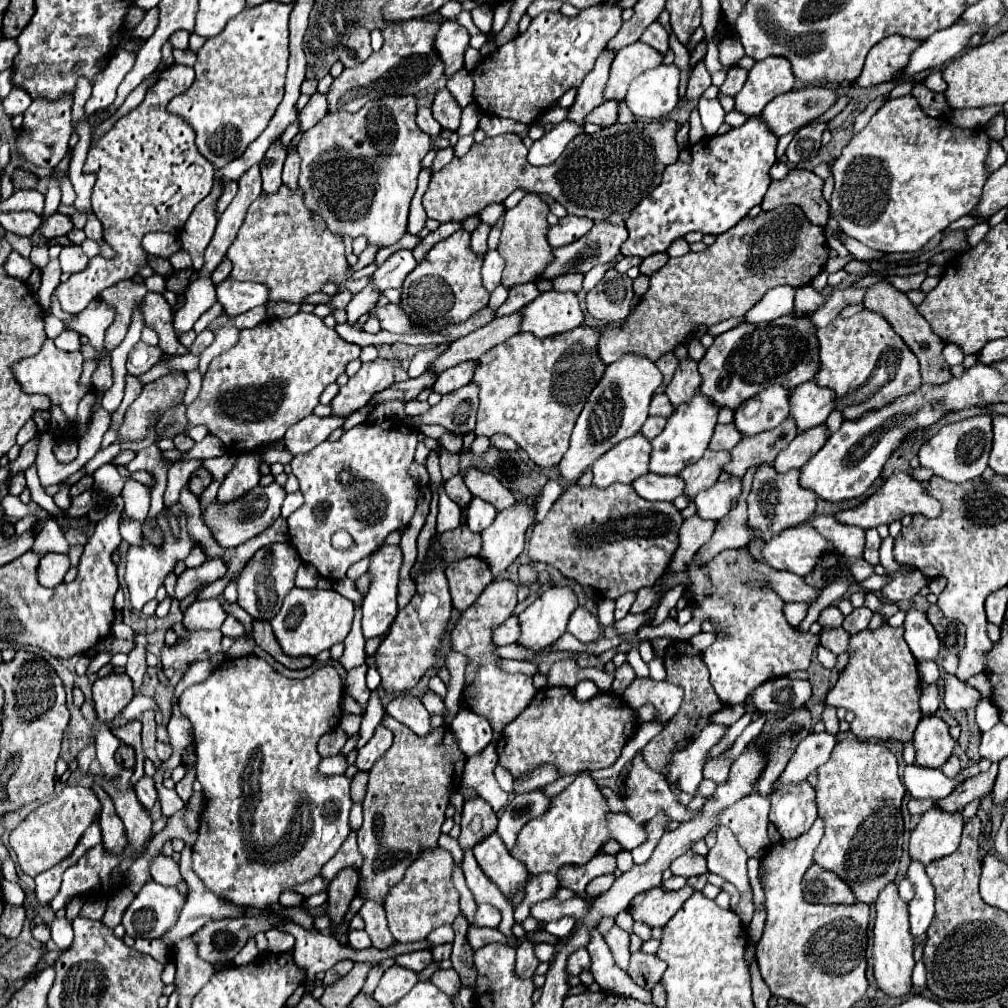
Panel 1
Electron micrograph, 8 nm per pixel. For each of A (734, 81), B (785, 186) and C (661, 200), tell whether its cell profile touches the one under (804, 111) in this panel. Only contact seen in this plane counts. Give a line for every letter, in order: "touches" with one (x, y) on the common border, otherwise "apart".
A: apart
B: apart
C: touches (768, 127)

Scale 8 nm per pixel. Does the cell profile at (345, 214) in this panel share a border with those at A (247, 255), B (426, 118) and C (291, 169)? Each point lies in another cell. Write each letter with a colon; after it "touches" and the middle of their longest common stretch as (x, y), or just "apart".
A: touches (318, 215)
B: touches (419, 126)
C: touches (299, 167)

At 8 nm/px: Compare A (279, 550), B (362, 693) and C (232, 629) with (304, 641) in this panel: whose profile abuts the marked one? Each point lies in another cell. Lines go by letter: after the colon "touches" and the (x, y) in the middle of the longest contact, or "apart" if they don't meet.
A: touches (282, 604)
B: apart
C: apart

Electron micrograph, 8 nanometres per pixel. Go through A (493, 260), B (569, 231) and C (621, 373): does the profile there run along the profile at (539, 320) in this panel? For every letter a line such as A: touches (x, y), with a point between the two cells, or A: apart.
A: apart
B: apart
C: apart

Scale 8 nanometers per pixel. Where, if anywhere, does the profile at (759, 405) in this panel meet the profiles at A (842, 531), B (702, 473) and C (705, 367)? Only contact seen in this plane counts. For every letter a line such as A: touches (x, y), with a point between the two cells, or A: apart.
A: apart
B: apart
C: touches (762, 391)

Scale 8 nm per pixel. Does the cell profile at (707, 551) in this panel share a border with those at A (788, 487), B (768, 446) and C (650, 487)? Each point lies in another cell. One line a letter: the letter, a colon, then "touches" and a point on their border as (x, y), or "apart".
A: touches (747, 495)
B: touches (747, 470)
C: apart

